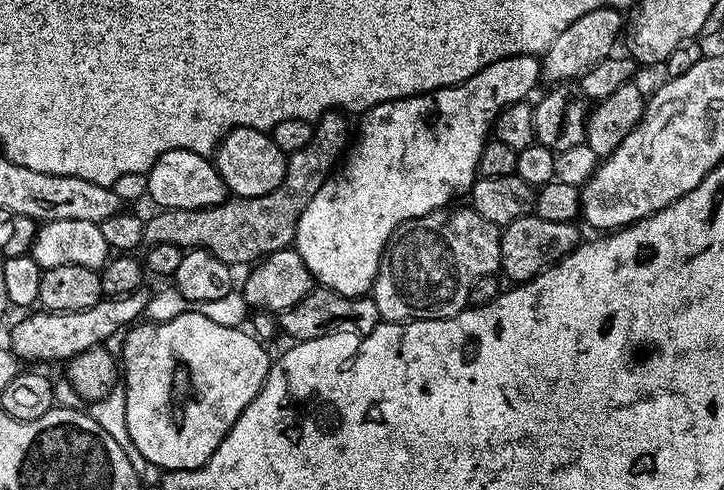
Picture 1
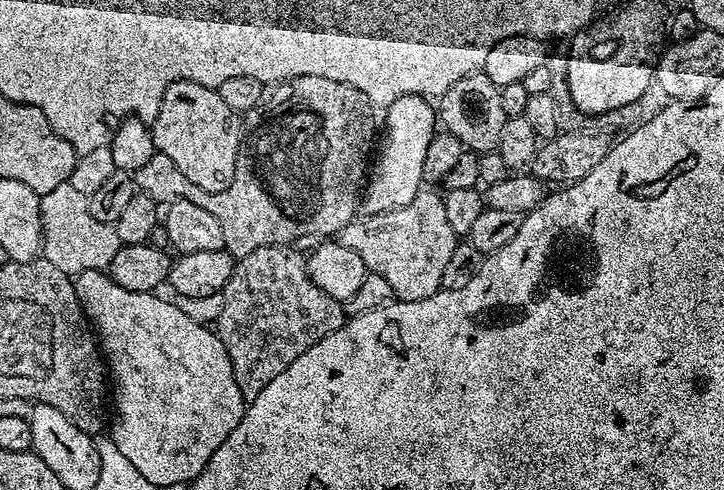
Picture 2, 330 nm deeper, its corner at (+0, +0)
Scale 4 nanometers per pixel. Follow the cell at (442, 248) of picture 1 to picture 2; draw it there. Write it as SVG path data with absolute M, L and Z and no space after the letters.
M422 190L398 210L350 221L338 234L338 243L350 246L369 272L384 278L396 300L421 300L441 291L442 274L458 237L446 219L443 195L436 190Z

